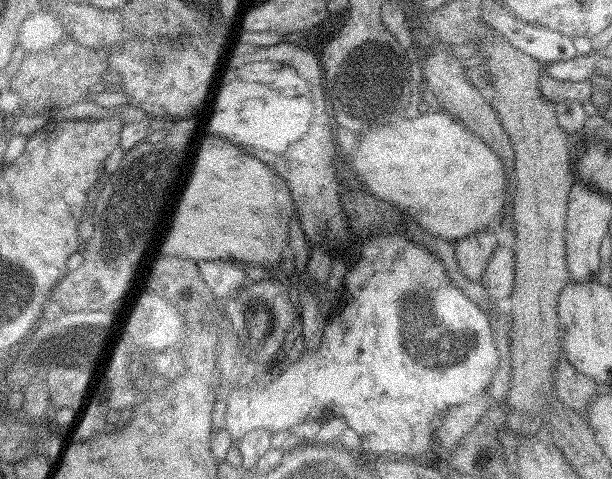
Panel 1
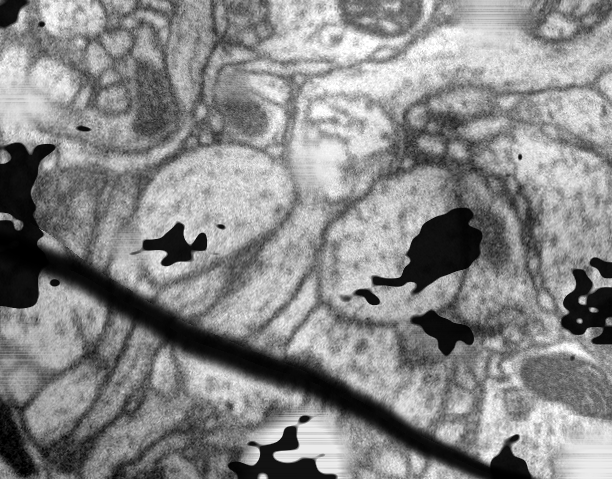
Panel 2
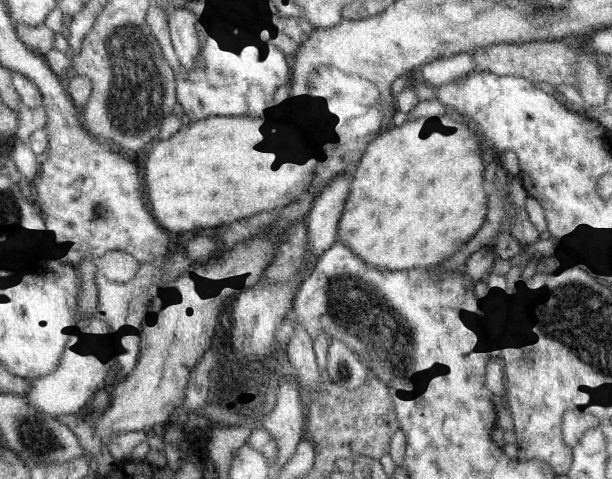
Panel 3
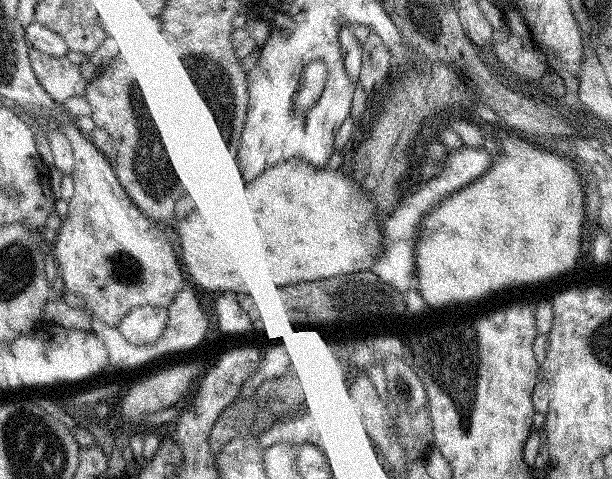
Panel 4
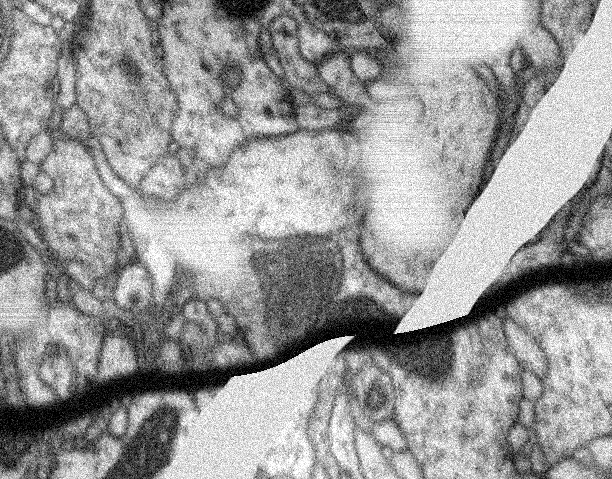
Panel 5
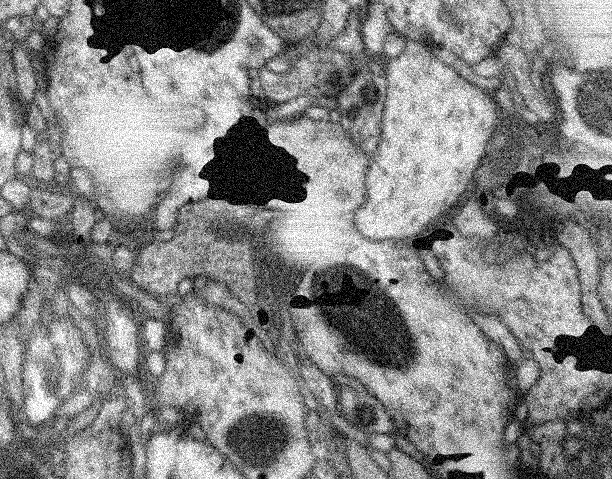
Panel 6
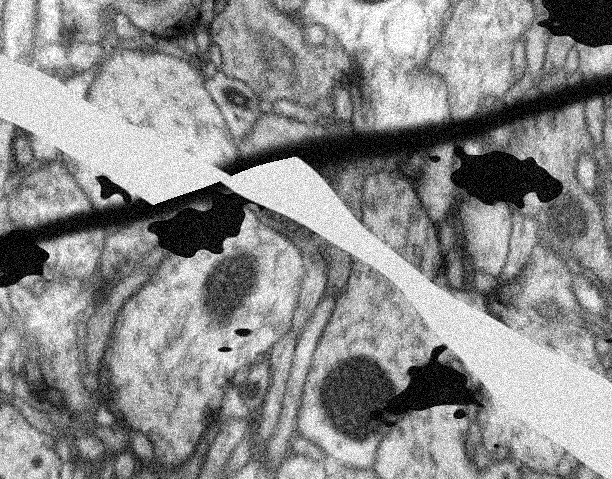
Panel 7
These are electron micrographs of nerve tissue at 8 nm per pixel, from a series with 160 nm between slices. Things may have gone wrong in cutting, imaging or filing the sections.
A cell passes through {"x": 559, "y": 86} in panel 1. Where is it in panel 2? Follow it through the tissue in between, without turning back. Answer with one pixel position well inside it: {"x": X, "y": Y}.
{"x": 153, "y": 116}

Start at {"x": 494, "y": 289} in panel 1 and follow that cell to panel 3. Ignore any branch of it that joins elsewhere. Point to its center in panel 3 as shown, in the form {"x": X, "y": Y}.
{"x": 119, "y": 268}

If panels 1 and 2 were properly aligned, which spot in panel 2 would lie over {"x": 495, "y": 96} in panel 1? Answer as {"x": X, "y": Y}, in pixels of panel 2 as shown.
{"x": 128, "y": 120}

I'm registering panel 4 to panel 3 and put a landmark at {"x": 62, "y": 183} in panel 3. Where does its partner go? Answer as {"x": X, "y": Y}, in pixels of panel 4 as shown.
{"x": 87, "y": 230}

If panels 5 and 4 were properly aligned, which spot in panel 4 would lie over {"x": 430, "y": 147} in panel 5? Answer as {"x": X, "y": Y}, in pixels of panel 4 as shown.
{"x": 504, "y": 192}

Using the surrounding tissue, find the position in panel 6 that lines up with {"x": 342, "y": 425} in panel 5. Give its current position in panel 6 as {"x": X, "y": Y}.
{"x": 322, "y": 427}

